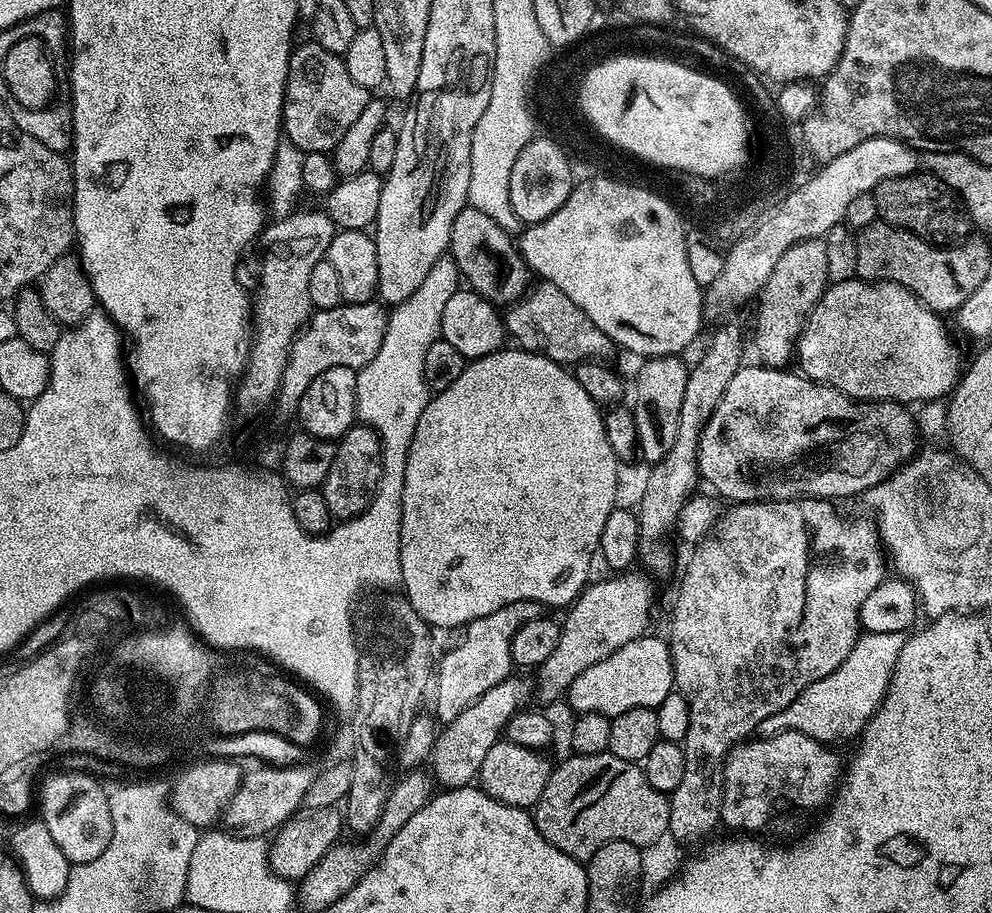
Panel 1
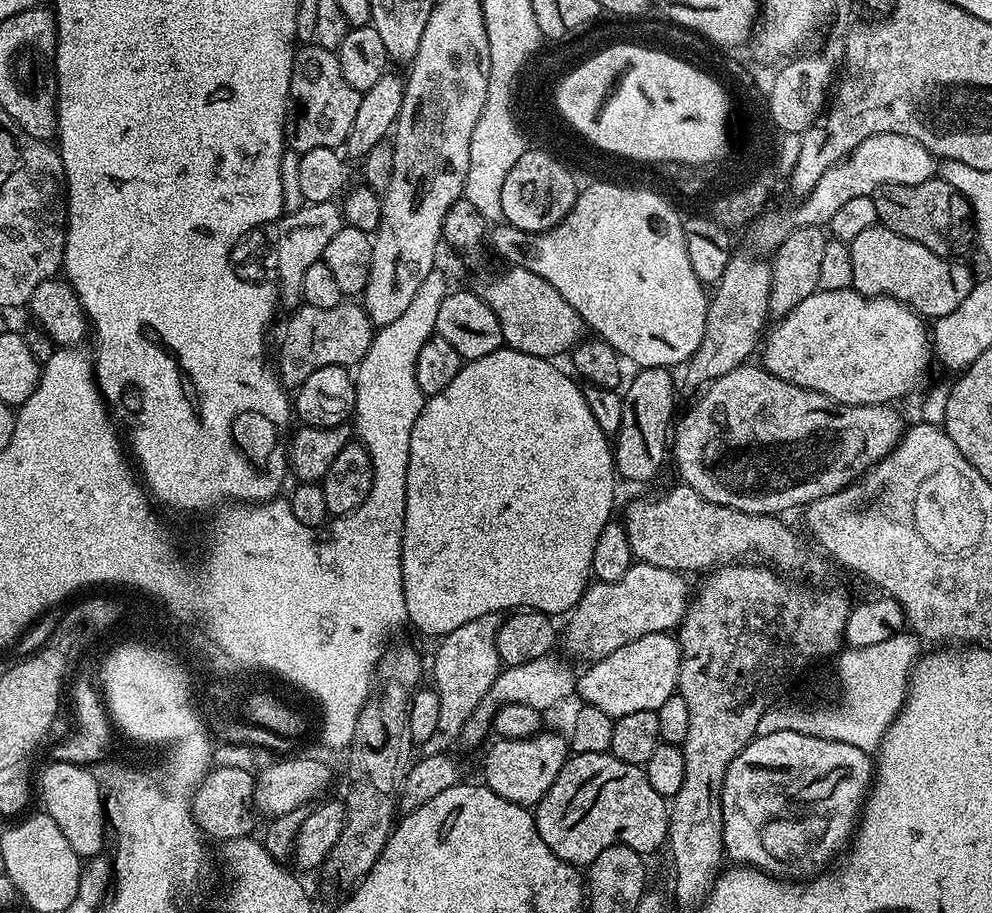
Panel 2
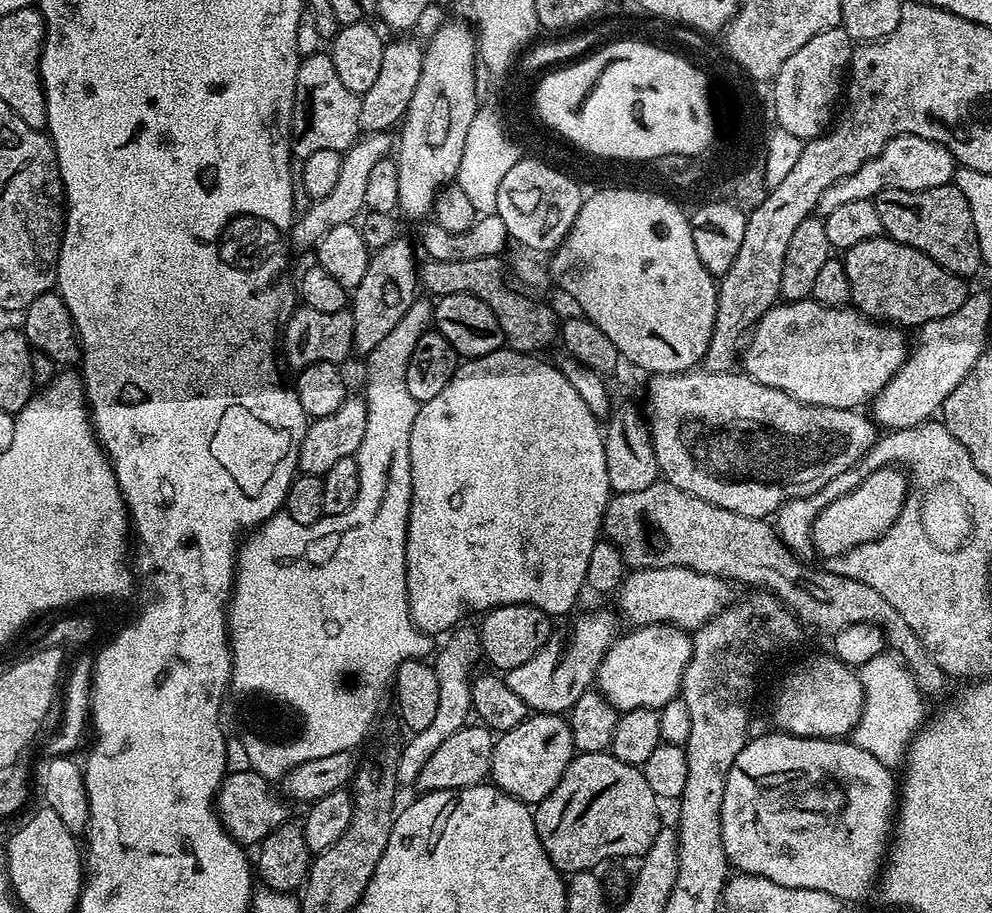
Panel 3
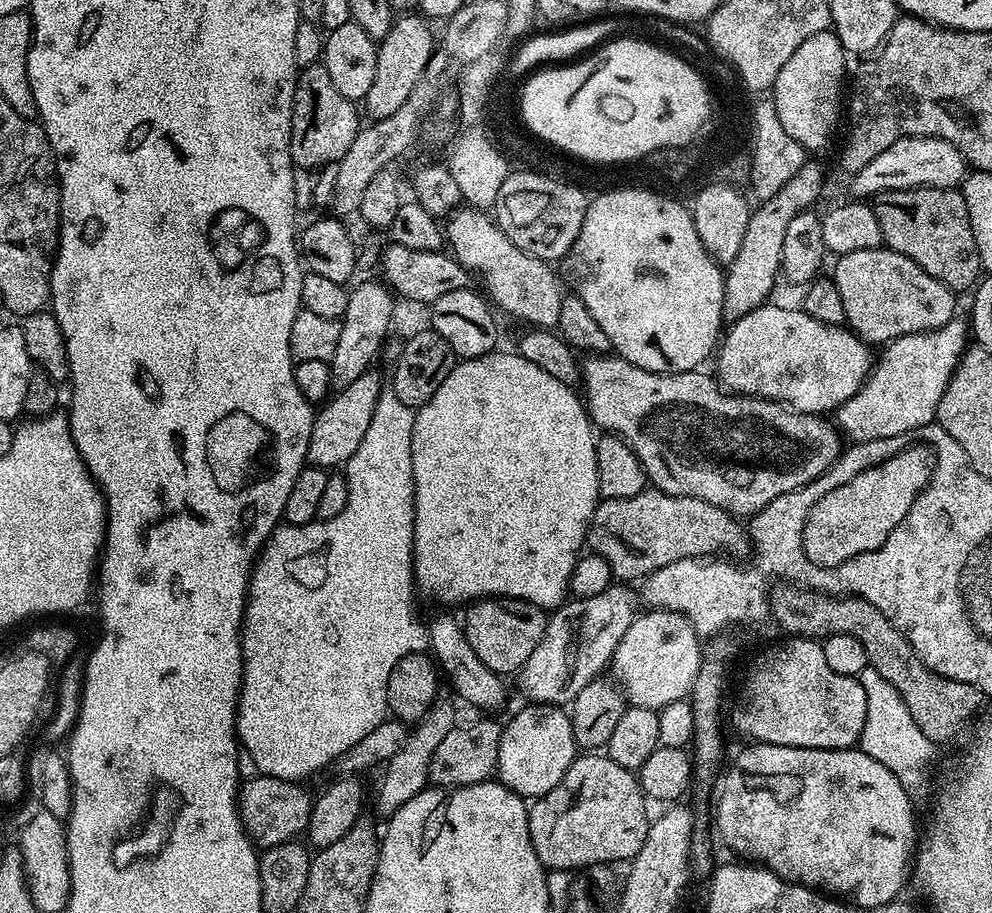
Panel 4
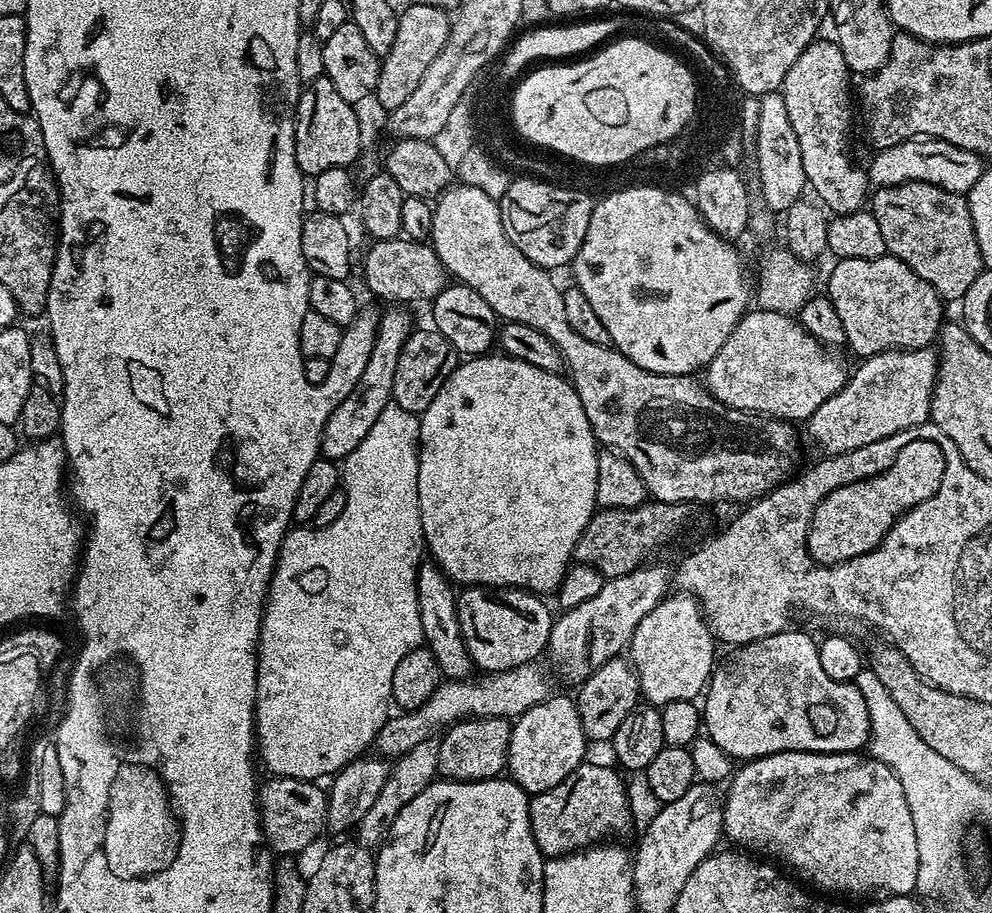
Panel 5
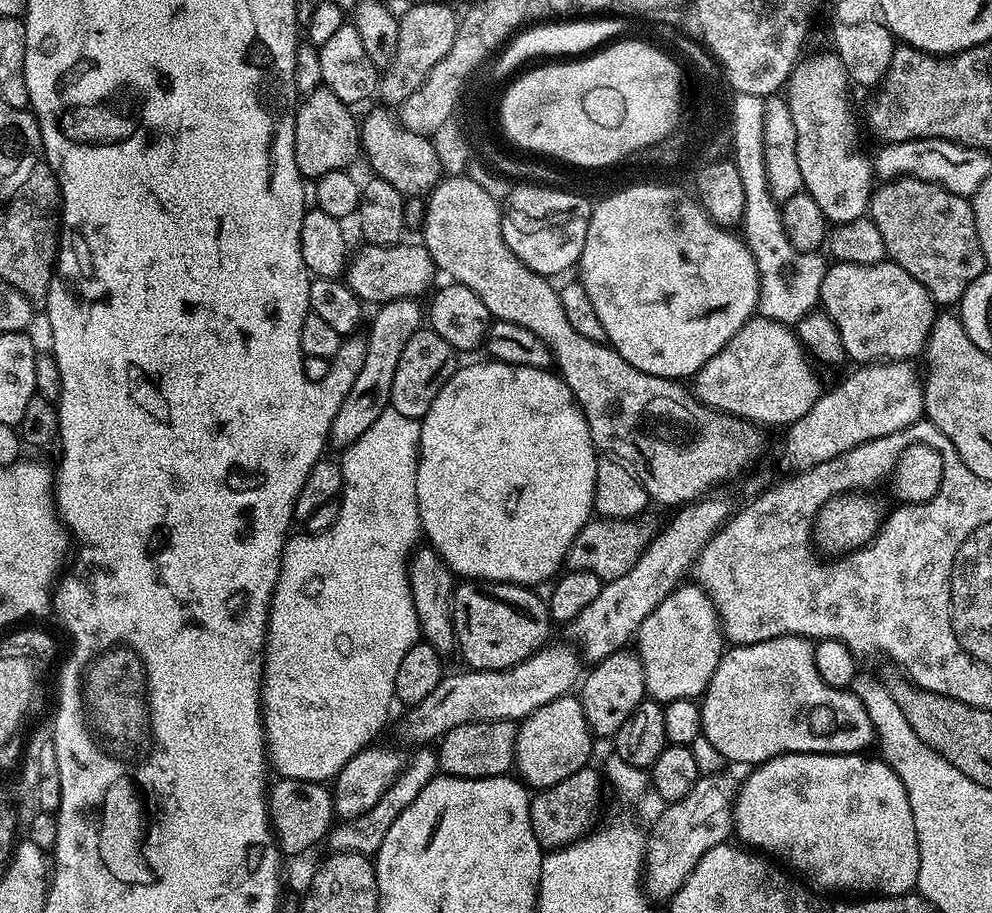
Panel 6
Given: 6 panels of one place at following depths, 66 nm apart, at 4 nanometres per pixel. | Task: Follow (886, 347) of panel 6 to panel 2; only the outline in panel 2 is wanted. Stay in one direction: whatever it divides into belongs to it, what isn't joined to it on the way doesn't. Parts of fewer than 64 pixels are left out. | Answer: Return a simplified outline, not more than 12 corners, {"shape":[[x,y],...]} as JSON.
{"shape":[[877,222],[848,244],[852,288],[924,318],[958,310],[964,262]]}

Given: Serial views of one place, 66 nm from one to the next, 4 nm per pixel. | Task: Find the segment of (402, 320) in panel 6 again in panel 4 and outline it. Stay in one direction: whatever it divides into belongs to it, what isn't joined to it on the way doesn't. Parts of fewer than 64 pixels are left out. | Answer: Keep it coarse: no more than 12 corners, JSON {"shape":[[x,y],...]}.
{"shape":[[369,370],[316,412],[307,463],[347,465],[382,391]]}

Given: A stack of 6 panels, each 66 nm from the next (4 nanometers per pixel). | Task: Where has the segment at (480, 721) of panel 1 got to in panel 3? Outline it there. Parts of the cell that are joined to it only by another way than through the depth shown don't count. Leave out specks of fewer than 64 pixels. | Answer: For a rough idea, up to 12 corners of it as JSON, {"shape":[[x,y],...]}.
{"shape":[[584,612],[506,683],[533,713],[567,713],[617,635]]}

